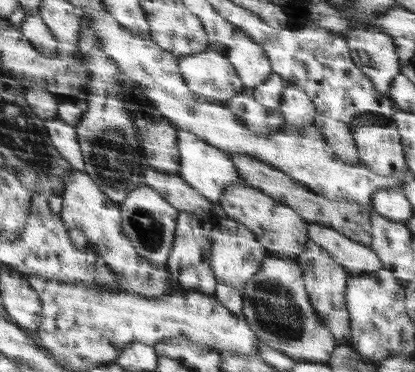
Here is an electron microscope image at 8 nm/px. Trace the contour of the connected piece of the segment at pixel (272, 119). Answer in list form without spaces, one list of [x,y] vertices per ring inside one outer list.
[[[242,93],[242,95],[234,95],[228,101],[230,111],[234,111],[234,115],[238,115],[238,119],[246,127],[256,132],[262,131],[263,134],[278,133],[284,125],[285,118],[278,109],[266,109],[261,103],[254,101],[252,95]]]

